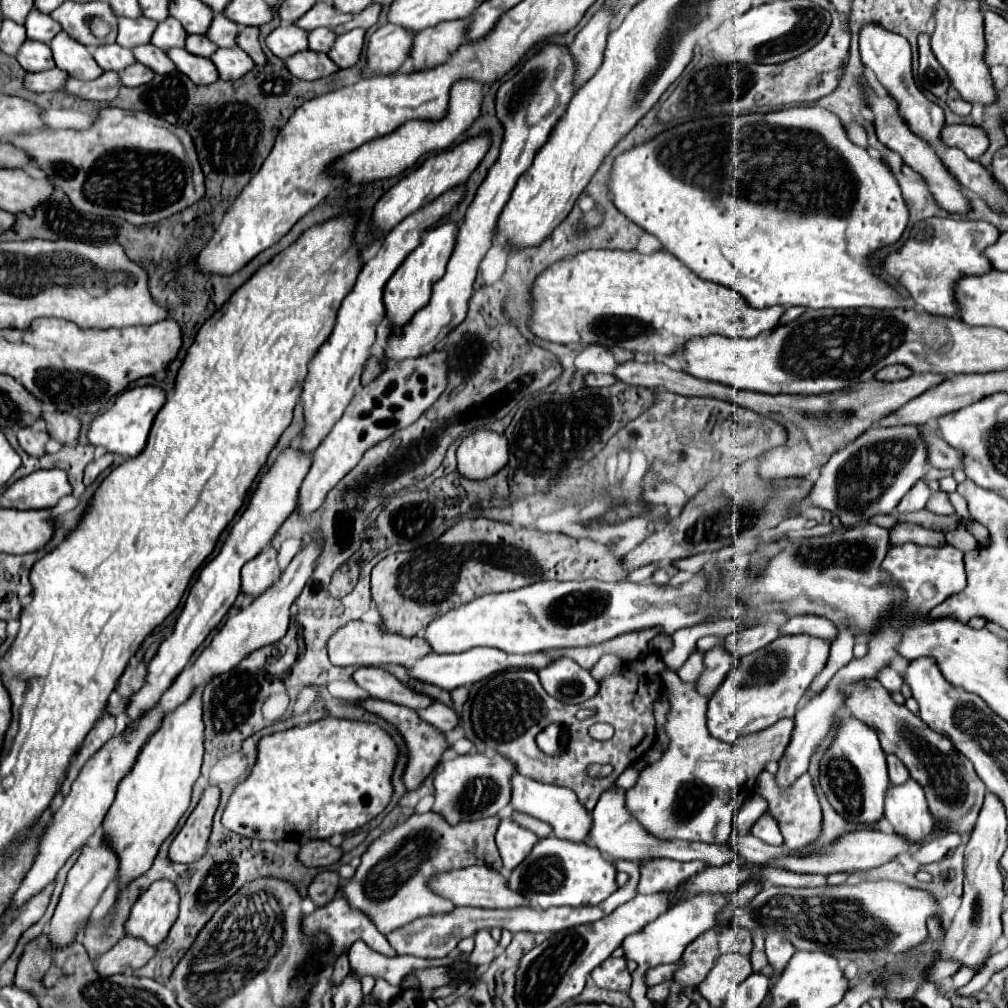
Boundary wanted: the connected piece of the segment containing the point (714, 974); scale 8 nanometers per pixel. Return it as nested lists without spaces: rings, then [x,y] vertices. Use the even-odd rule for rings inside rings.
[[[725,953],[717,959],[715,967],[709,971],[707,979],[699,985],[699,993],[713,1005],[721,1007],[723,997],[729,989],[737,987],[751,975],[751,961],[749,955]]]

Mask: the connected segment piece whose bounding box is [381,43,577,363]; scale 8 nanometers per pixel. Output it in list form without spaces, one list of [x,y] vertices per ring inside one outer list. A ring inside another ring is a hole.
[[[543,43],[543,47],[531,59],[523,61],[513,79],[501,83],[495,95],[497,119],[501,121],[505,131],[499,159],[489,169],[485,181],[475,193],[475,199],[467,207],[465,219],[459,227],[455,251],[447,263],[445,275],[433,285],[431,301],[423,309],[419,309],[409,323],[401,327],[401,335],[391,333],[387,337],[387,345],[381,355],[383,363],[429,355],[435,345],[465,319],[467,301],[473,295],[473,281],[481,259],[491,247],[497,217],[505,207],[505,201],[509,201],[509,193],[513,191],[517,177],[521,177],[521,173],[525,173],[525,169],[533,163],[537,149],[541,149],[553,125],[561,119],[571,97],[575,95],[575,75],[575,57],[569,47],[561,43]]]

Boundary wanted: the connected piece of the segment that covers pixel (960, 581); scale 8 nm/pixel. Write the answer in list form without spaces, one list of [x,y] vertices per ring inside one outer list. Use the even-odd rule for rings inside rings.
[[[915,543],[893,547],[881,563],[881,569],[885,569],[891,575],[893,585],[903,591],[901,601],[905,601],[907,613],[929,613],[935,605],[943,603],[947,597],[965,587],[963,553],[949,543],[943,547],[919,547]]]

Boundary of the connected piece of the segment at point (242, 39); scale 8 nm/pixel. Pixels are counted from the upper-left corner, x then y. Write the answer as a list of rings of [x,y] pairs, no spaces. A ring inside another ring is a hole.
[[[243,27],[237,35],[237,47],[241,47],[255,65],[265,65],[265,55],[259,45],[259,29],[257,27]]]

